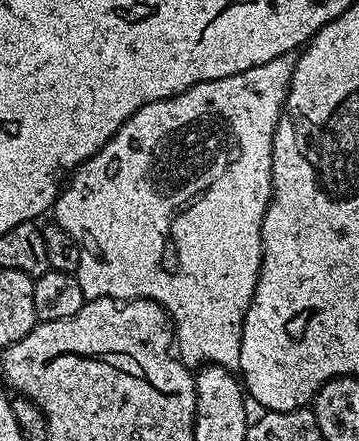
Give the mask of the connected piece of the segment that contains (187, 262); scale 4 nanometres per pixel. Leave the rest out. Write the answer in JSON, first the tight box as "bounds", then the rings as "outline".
{"bounds":[54,53,297,371],"outline":[[[295,53],[283,54],[282,56],[274,56],[274,60],[266,60],[266,64],[258,64],[254,68],[246,68],[246,72],[238,72],[234,76],[226,76],[222,80],[206,80],[202,84],[194,84],[194,88],[190,88],[186,92],[182,92],[178,96],[170,96],[166,100],[158,100],[154,104],[146,104],[142,108],[138,108],[138,112],[134,112],[134,116],[130,116],[130,120],[126,120],[122,124],[122,128],[118,128],[115,136],[94,156],[90,156],[79,166],[78,169],[72,171],[67,179],[66,185],[61,189],[60,194],[56,198],[54,207],[55,225],[62,227],[66,232],[70,232],[70,236],[75,242],[80,244],[80,263],[76,269],[76,279],[78,284],[82,284],[82,292],[85,299],[93,298],[149,298],[154,300],[168,314],[172,320],[172,329],[174,331],[174,350],[181,362],[189,368],[199,368],[202,366],[224,366],[230,371],[237,369],[240,360],[240,349],[242,348],[242,324],[246,320],[246,312],[250,308],[250,300],[254,296],[254,288],[258,284],[258,276],[260,275],[260,265],[262,264],[262,220],[264,213],[268,207],[268,202],[272,198],[272,141],[274,140],[274,132],[276,125],[280,119],[280,113],[284,111],[284,102],[288,98],[288,85],[292,79],[292,73],[296,67],[297,55]]]}

